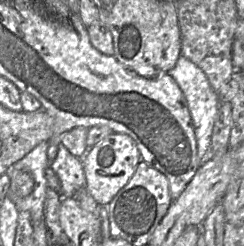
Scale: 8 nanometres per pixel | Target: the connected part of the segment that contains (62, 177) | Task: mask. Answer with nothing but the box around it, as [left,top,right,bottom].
[50,143,86,196]

